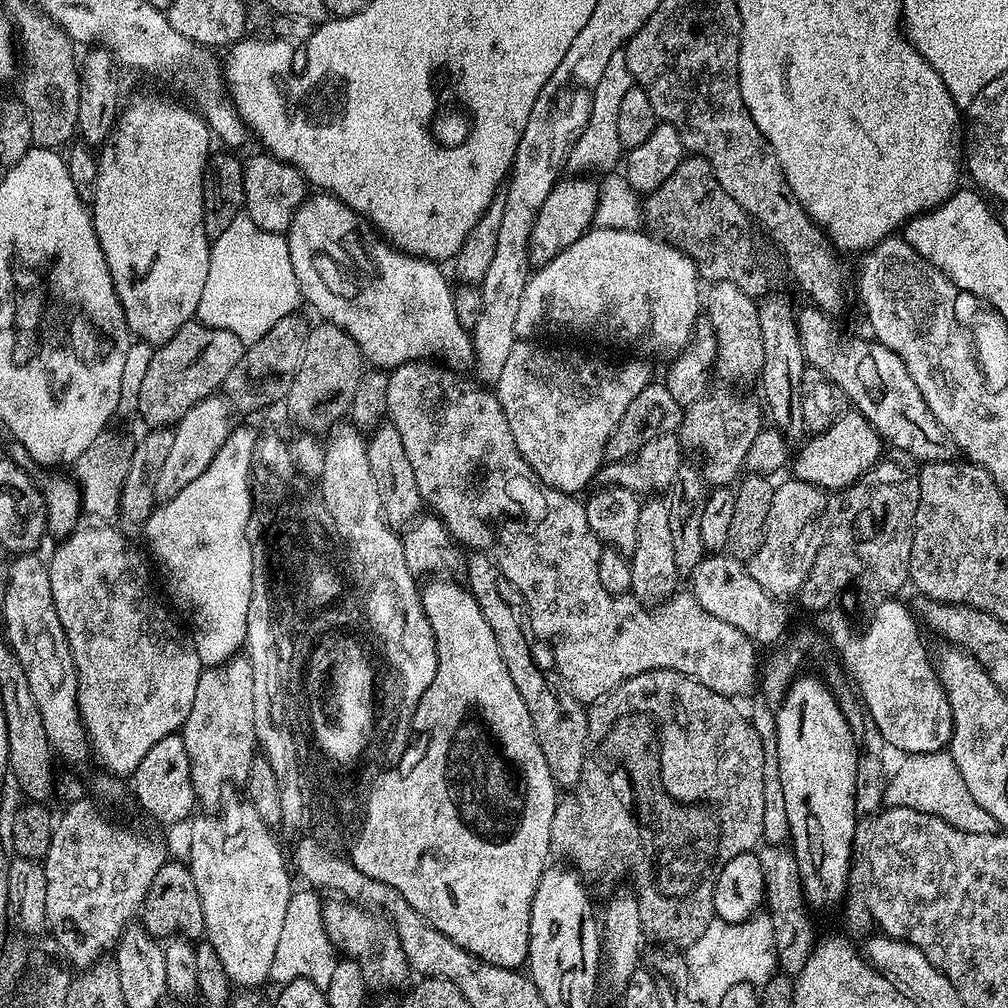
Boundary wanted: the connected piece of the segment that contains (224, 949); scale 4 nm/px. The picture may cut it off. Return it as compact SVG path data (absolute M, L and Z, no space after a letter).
M247 802L230 805L221 816L198 816L191 821L192 841L188 844L186 863L192 871L194 886L198 886L198 898L202 898L204 936L217 951L233 985L244 990L259 989L260 983L270 977L274 950L278 950L278 937L282 934L286 902L290 902L294 891L292 880L288 877L289 861L287 864L280 853L280 844L272 833L275 831L258 818Z

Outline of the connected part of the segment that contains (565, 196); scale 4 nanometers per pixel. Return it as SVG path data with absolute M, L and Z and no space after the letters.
M592 178L557 179L552 193L542 202L538 218L532 227L532 237L528 242L528 263L533 269L541 268L551 262L566 246L574 246L578 238L593 227L593 218L598 199L598 184Z

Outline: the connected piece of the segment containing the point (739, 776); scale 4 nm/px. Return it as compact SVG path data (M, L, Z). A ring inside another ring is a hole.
M650 670L638 674L629 680L623 680L608 696L603 696L587 709L588 714L588 754L584 758L580 780L571 794L559 801L552 823L552 848L560 851L567 863L581 877L597 876L600 880L612 884L624 875L632 879L630 885L638 904L638 914L644 927L645 937L657 940L660 944L669 944L669 949L686 950L702 933L714 918L714 890L722 874L722 866L738 854L753 851L762 840L762 810L764 809L764 779L762 766L762 742L754 730L751 719L735 708L727 696L718 694L693 676L687 676L674 670Z

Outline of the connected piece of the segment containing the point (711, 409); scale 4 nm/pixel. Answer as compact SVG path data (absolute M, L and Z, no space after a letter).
M709 390L702 398L683 409L678 429L680 446L685 453L693 452L694 455L700 456L698 469L705 485L723 488L731 485L731 480L735 481L741 475L746 454L762 429L762 408L757 404L752 400L743 400L732 392Z

